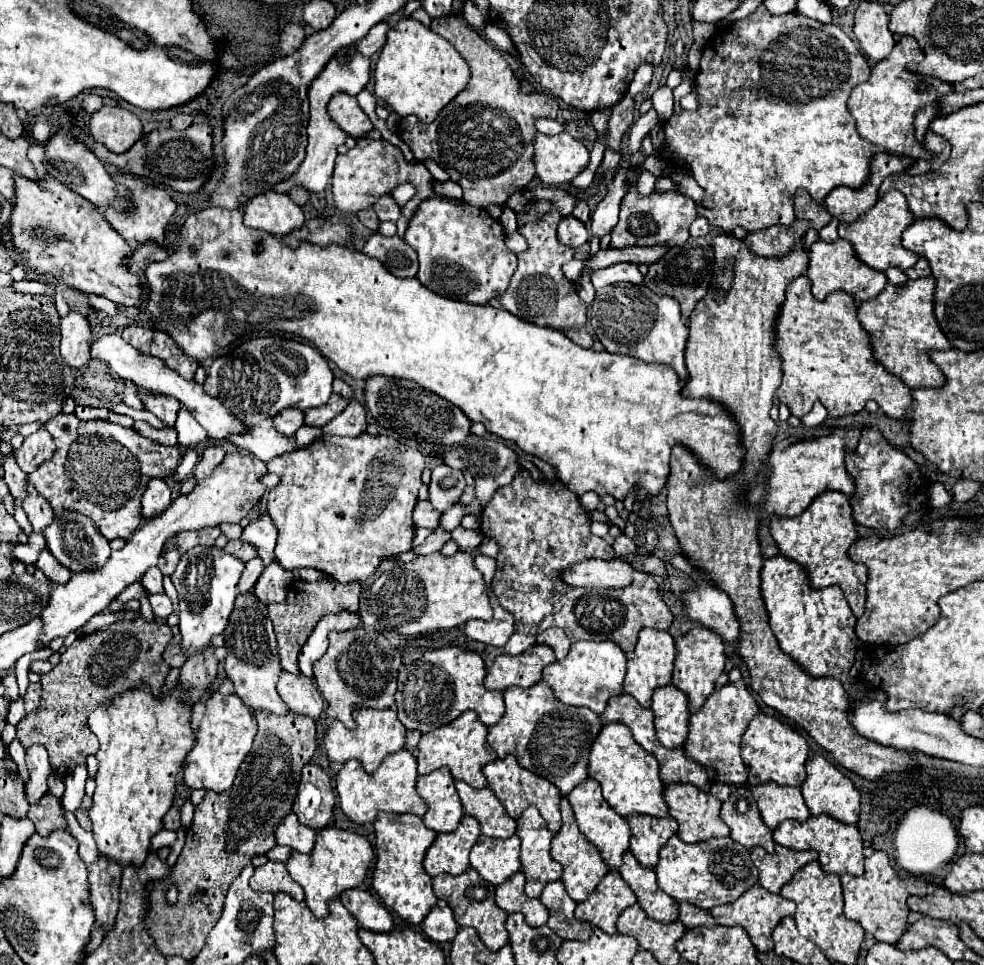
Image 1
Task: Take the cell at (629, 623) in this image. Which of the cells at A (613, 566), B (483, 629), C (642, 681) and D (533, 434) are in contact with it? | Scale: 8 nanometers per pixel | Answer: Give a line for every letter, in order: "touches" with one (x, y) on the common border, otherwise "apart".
A: touches (593, 587)
B: touches (508, 611)
C: touches (639, 632)
D: touches (568, 488)

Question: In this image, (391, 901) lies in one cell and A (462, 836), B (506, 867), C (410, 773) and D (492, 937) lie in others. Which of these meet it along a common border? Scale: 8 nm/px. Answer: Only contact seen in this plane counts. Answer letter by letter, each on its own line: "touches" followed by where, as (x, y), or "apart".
A: touches (424, 857)
B: apart
C: touches (396, 813)
D: touches (433, 889)

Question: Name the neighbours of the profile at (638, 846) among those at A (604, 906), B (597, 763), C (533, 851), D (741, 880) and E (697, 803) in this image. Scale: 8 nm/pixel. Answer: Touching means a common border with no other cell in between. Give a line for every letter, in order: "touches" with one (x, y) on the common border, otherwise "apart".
A: apart
B: touches (647, 814)
C: apart
D: touches (660, 850)
E: touches (676, 822)

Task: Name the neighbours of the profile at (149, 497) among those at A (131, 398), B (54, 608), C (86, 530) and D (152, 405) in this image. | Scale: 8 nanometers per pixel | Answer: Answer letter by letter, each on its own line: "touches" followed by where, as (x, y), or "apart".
A: apart
B: touches (160, 512)
C: apart
D: apart

